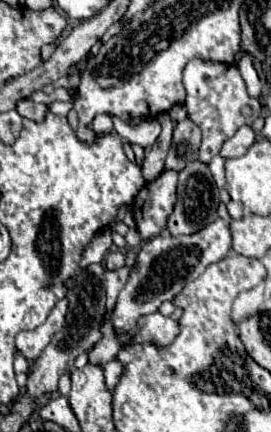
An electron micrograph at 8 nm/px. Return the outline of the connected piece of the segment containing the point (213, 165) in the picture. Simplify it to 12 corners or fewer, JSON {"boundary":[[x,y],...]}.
{"boundary":[[216,155],[210,161],[216,185],[224,187],[224,157]]}

